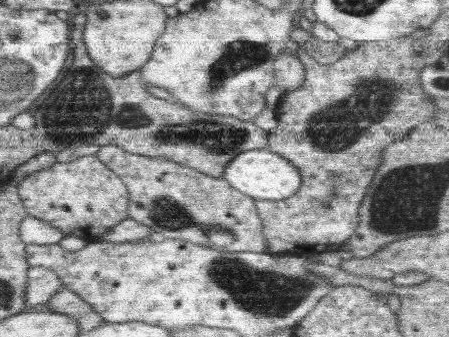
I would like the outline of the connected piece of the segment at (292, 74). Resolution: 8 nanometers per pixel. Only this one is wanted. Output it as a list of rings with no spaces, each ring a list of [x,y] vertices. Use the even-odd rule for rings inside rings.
[[[288,49],[279,52],[273,67],[275,68],[274,87],[283,94],[297,91],[301,87],[306,73],[298,52],[289,53]]]

